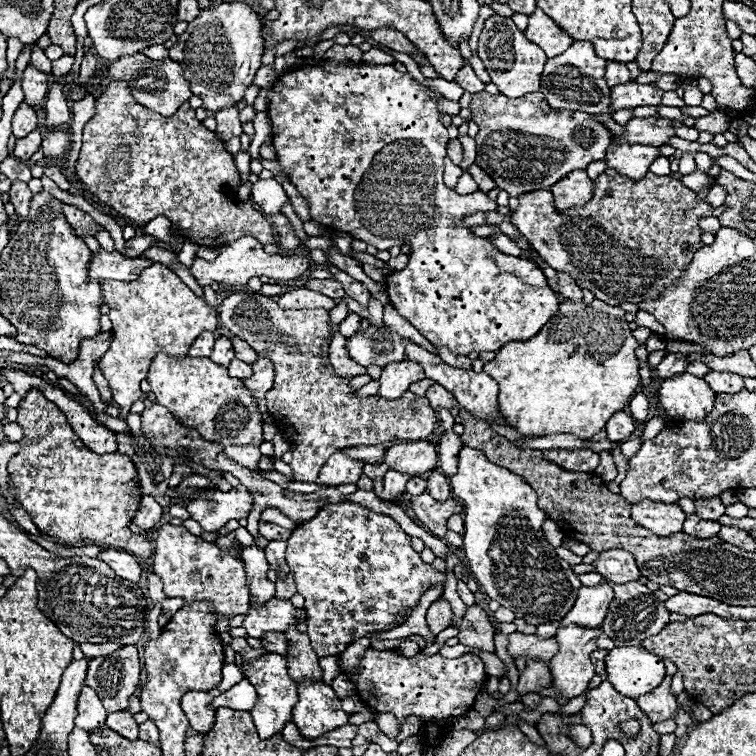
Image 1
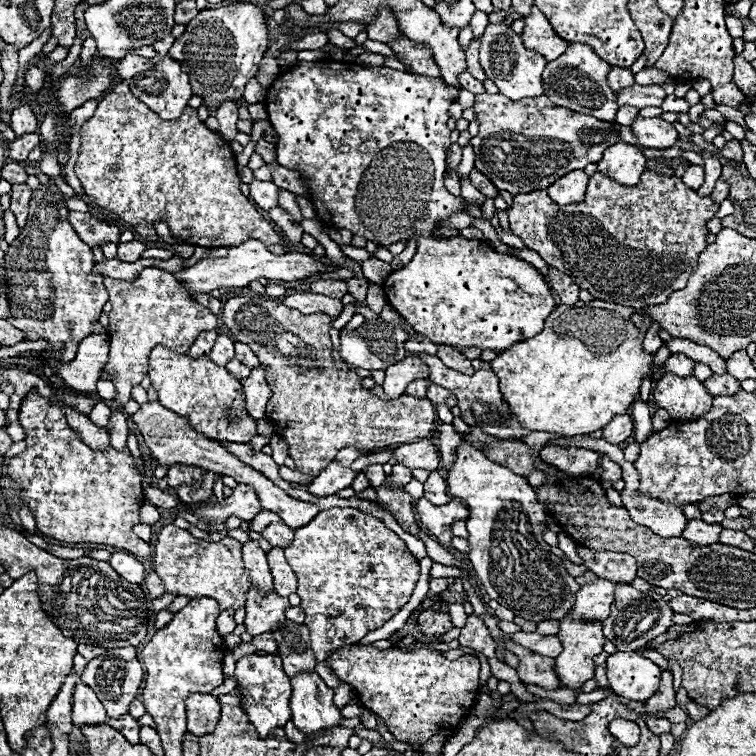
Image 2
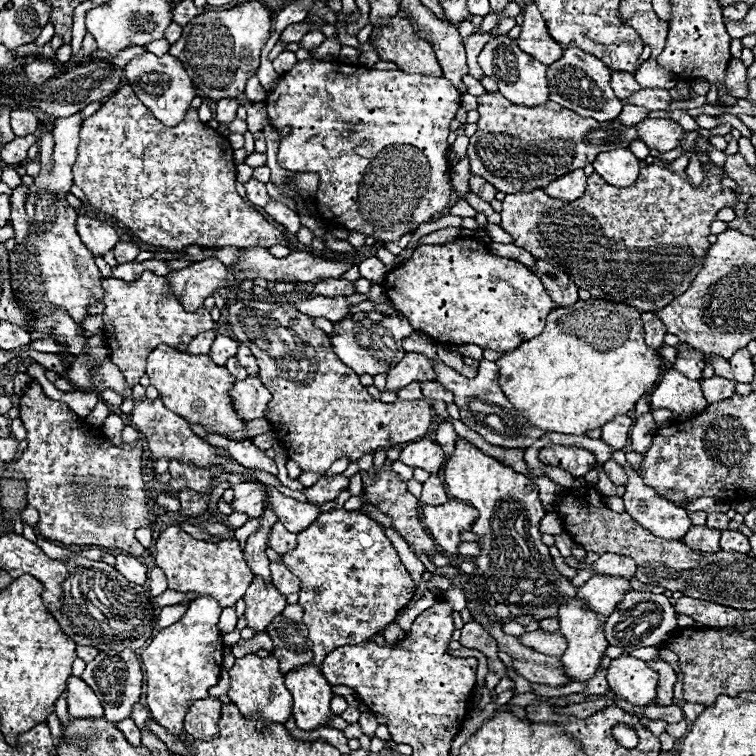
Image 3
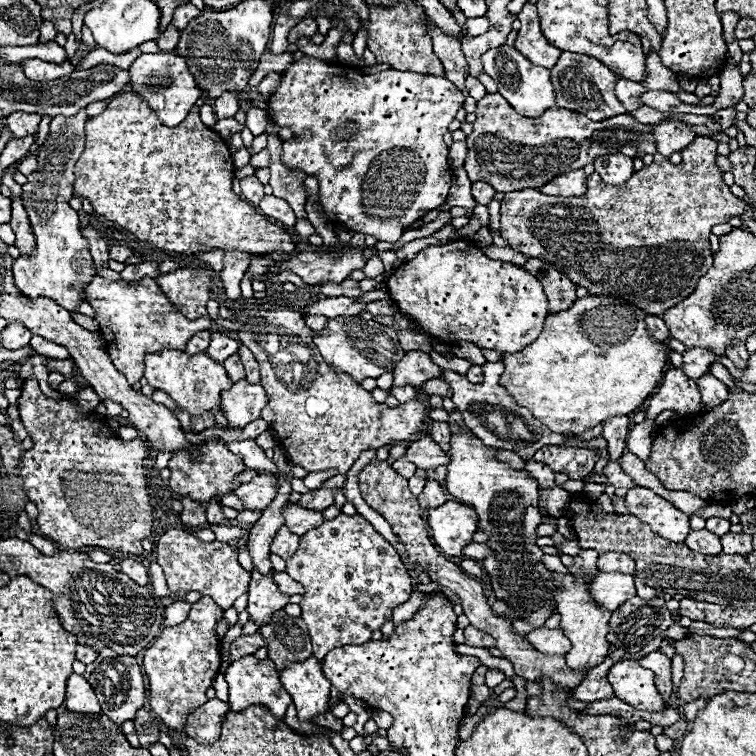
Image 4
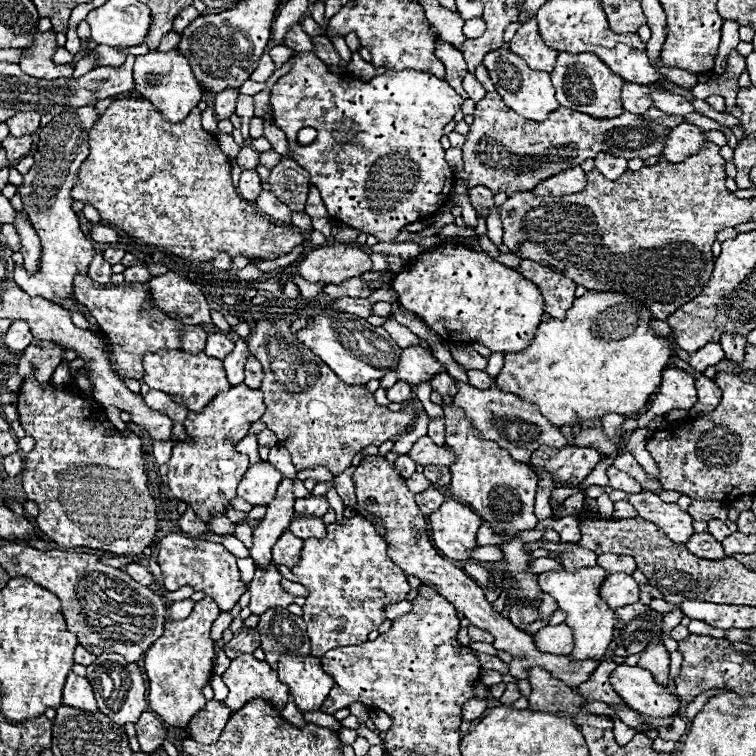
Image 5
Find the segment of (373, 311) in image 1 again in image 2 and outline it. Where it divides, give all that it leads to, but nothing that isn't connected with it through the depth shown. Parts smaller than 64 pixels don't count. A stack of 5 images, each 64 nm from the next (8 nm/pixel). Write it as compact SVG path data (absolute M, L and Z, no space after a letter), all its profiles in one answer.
M370 284L370 288L368 288L368 306L370 306L370 310L374 310L376 314L380 314L380 310L386 306L386 300L384 300L384 296L382 296L382 292L380 292L380 286L372 286Z

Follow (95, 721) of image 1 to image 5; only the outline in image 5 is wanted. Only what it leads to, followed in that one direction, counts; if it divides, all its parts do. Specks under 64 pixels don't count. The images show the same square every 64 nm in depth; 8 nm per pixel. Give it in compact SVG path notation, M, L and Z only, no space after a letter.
M70 672L68 678L66 678L62 702L64 702L66 706L78 708L78 710L90 710L90 712L98 710L90 682L88 682L84 676L78 676L78 674L74 674L74 672Z

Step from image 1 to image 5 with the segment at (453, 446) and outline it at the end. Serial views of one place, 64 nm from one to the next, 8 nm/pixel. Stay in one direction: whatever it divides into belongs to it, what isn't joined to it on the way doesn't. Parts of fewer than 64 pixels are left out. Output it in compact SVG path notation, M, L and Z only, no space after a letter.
M430 418L430 422L428 422L428 436L436 444L444 446L444 424L442 424L442 418Z

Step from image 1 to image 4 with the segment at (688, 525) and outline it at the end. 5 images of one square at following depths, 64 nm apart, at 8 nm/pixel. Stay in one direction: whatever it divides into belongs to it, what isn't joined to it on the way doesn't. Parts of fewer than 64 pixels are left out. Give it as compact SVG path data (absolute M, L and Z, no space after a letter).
M694 530L686 536L684 544L700 554L706 556L718 556L722 554L722 546L720 546L720 538L716 534L710 534L708 530Z

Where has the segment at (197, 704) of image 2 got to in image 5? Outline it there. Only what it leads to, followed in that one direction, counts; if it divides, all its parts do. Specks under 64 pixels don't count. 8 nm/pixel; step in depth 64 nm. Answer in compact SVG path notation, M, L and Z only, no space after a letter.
M218 700L206 702L204 710L200 710L188 724L194 740L200 744L214 744L218 740L218 734L226 726L230 714L232 710L222 702Z

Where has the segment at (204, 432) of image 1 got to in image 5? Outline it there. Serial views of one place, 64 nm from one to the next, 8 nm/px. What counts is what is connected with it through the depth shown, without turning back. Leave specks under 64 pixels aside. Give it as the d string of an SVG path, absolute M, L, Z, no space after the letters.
M160 350L154 354L148 352L144 356L144 382L152 390L166 392L176 404L180 404L192 412L202 410L218 392L224 392L230 388L220 360L210 358L204 352L190 354L184 350Z

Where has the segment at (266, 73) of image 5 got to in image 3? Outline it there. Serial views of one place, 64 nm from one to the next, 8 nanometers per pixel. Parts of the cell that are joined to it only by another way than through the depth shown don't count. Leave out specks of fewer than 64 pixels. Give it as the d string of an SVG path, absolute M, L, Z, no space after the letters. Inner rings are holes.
M284 50L278 58L272 60L272 64L274 64L274 68L276 68L278 74L284 74L284 72L290 70L290 66L294 66L296 62L298 62L296 54L294 54L294 52L286 52L286 50ZM256 76L248 80L244 94L246 94L246 98L248 98L250 102L262 102L262 100L266 98L266 94L264 94L264 90L262 90L262 86L260 86L260 82L258 82Z

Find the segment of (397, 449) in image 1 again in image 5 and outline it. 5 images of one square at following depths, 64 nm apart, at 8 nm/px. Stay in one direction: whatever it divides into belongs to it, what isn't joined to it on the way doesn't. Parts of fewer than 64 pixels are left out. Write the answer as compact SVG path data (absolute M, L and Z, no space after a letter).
M422 436L412 450L408 452L408 456L416 462L416 464L436 464L436 466L452 466L456 462L454 454L446 448L446 446L438 446L432 442L430 436Z

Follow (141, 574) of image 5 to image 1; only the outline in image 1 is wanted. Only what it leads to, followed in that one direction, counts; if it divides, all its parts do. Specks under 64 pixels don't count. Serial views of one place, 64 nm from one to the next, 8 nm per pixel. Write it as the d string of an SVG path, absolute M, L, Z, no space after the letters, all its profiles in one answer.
M104 550L102 552L102 560L122 578L130 580L130 582L140 582L140 574L142 574L142 566L138 564L136 556L122 552L122 550Z

